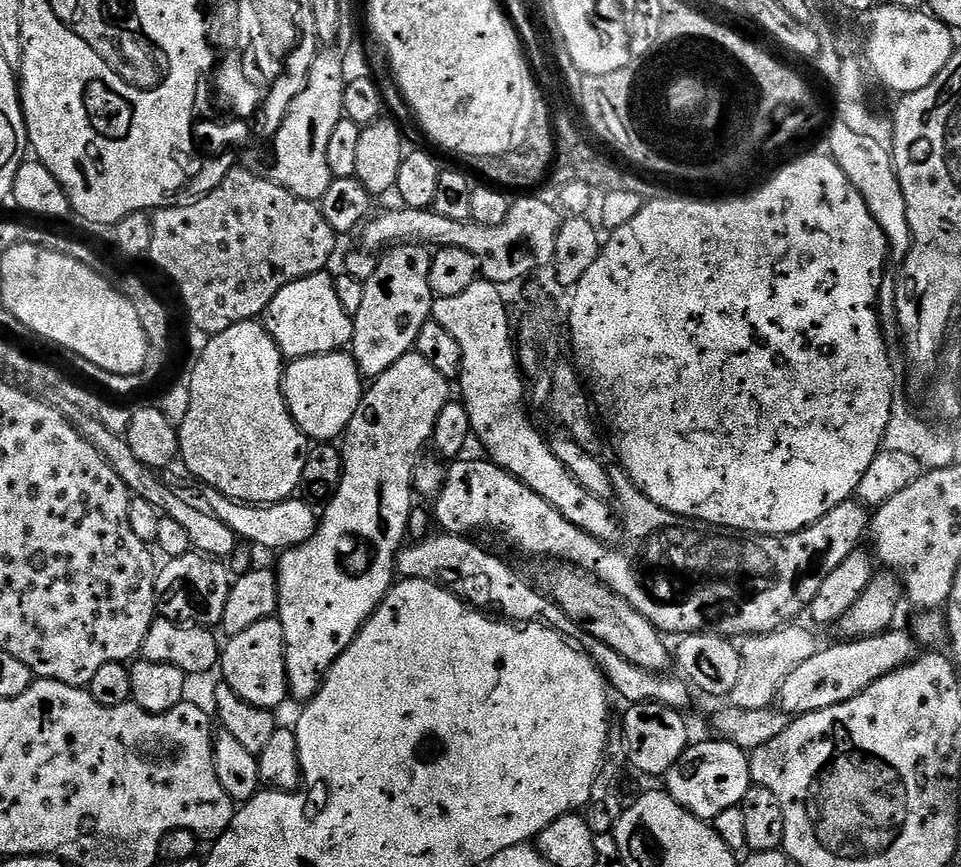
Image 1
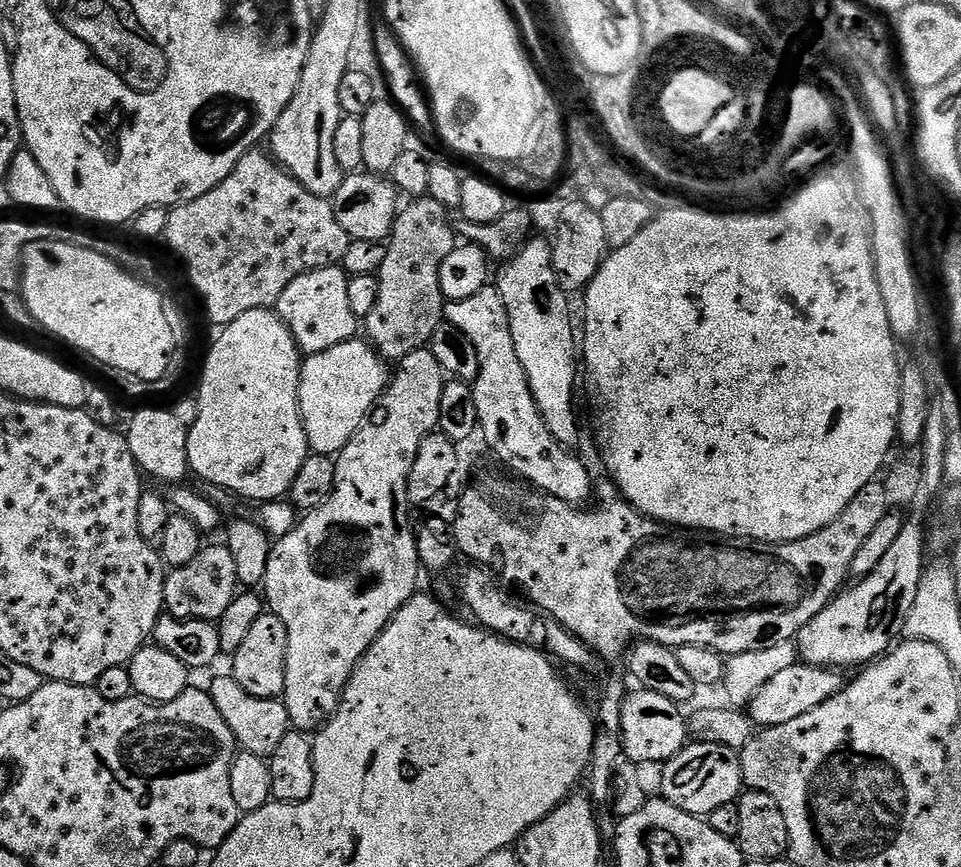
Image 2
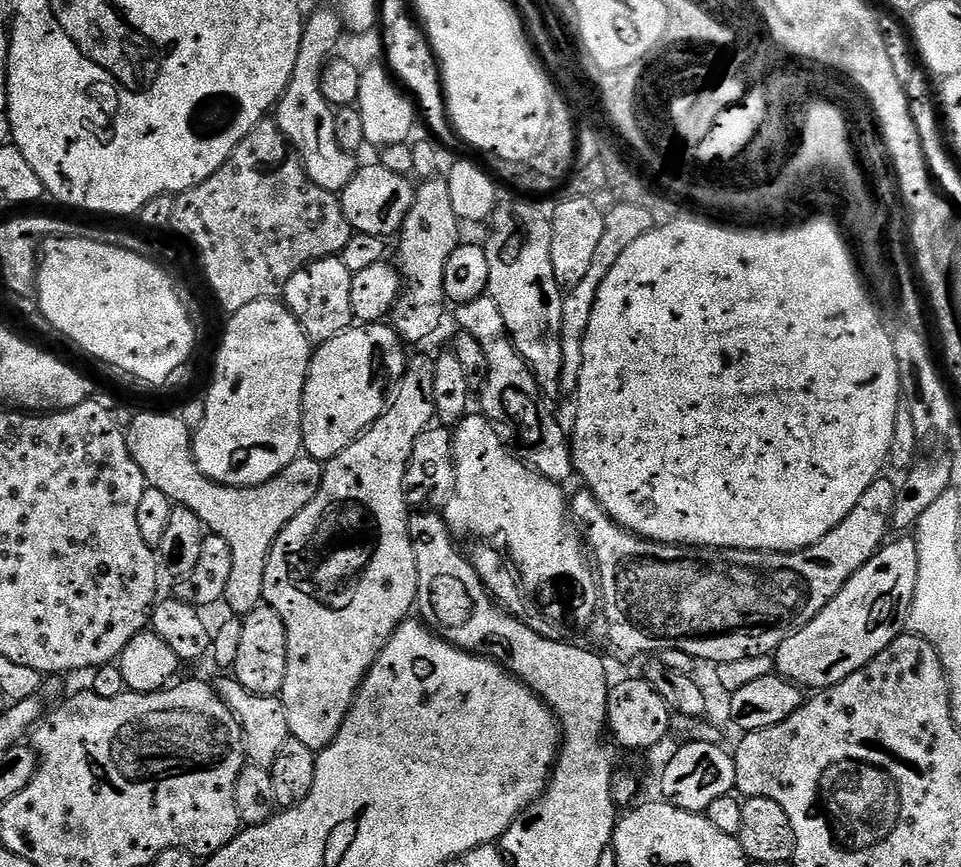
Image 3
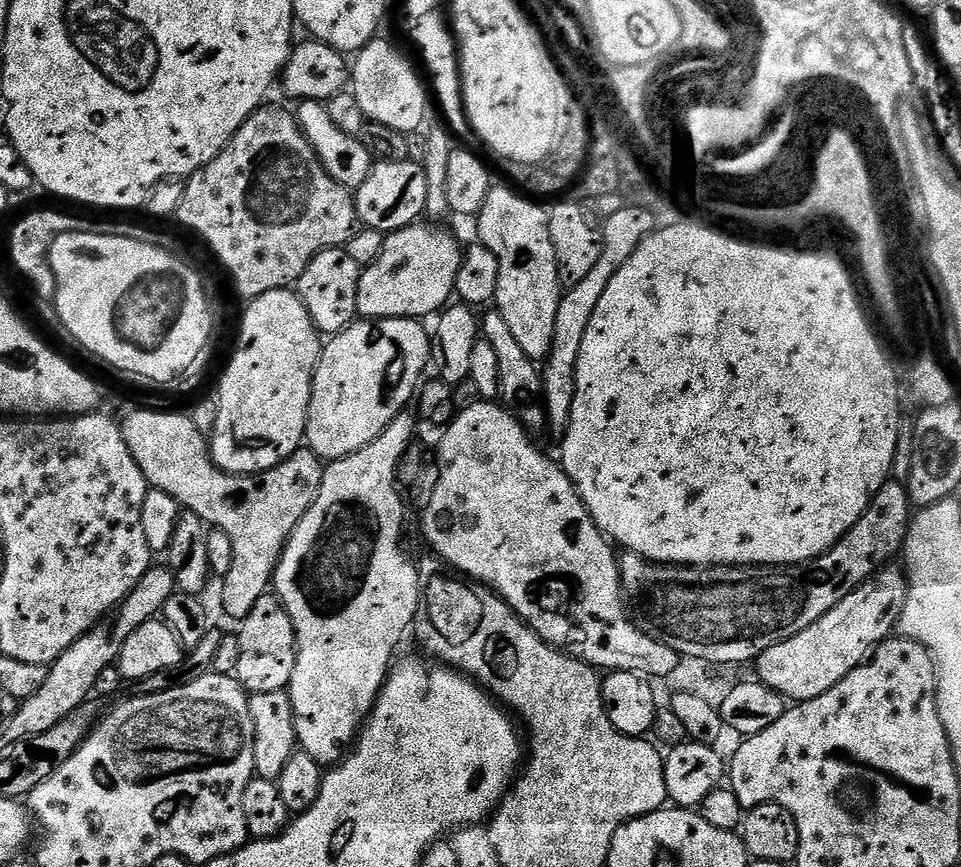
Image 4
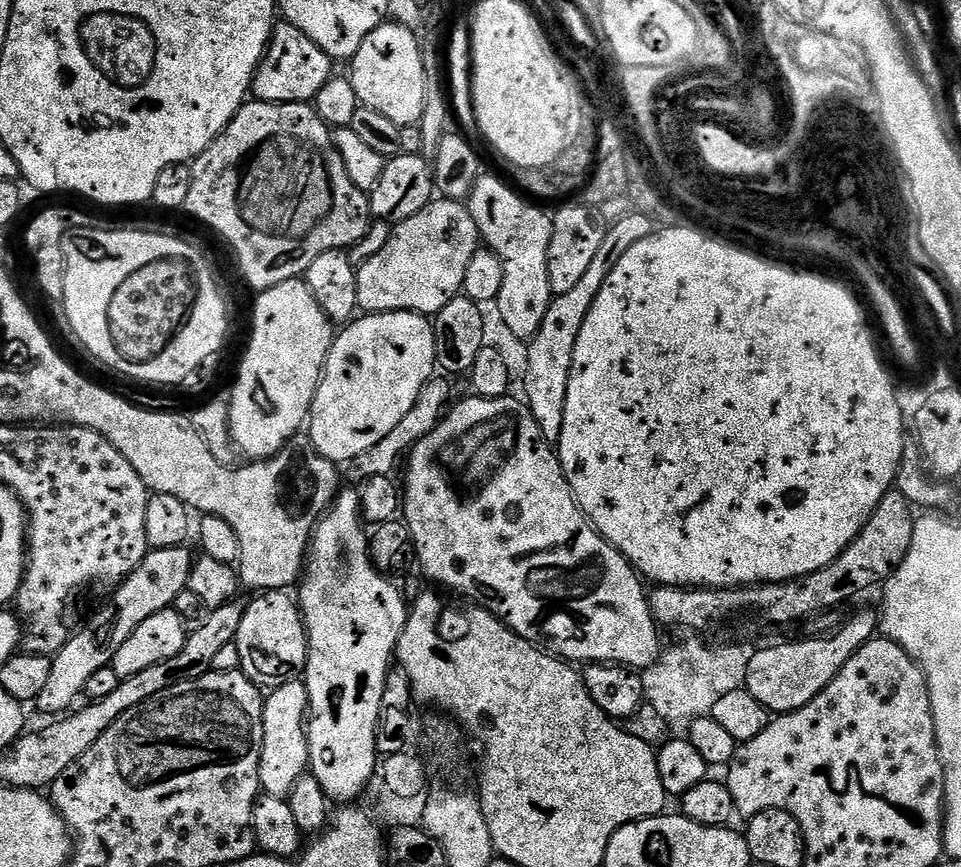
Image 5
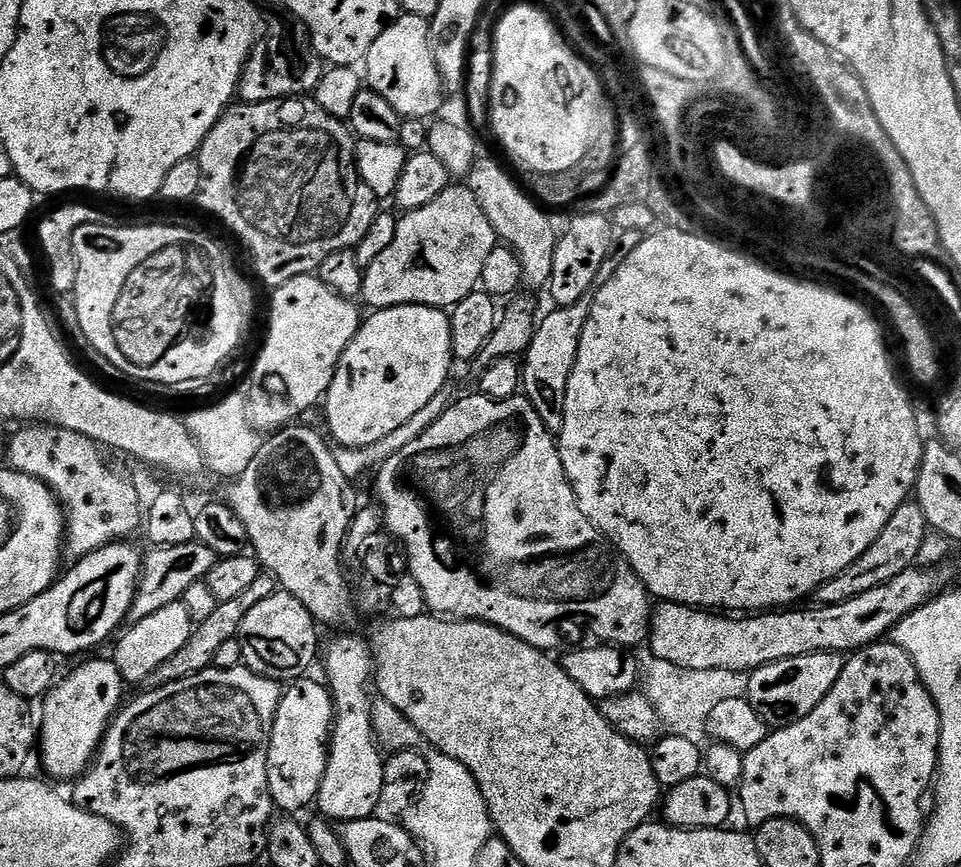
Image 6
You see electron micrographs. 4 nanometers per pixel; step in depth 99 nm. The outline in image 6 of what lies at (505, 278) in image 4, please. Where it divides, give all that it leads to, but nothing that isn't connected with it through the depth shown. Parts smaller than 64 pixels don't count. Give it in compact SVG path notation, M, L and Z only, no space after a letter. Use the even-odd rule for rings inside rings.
M477 159L475 166L468 172L466 184L478 198L497 237L519 258L523 287L543 289L550 278L552 251L558 239L557 229L552 229L548 221L549 213L525 189L524 193L492 160Z

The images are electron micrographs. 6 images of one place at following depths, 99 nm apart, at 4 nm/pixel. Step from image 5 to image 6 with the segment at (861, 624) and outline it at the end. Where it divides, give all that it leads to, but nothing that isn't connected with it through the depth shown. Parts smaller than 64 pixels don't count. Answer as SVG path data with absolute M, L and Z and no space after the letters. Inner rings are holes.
M839 652L802 654L798 658L782 658L782 662L770 662L749 672L750 684L747 700L750 706L768 724L769 729L785 728L810 714L826 694L838 682L846 660Z

